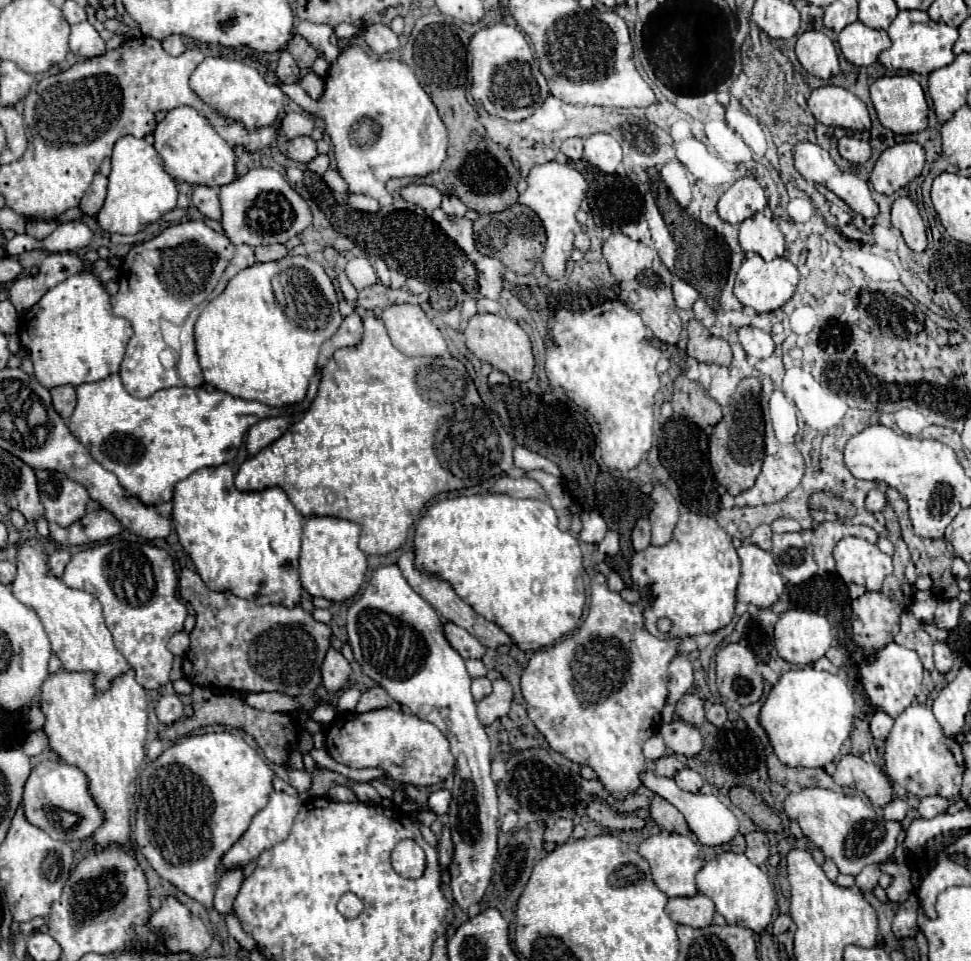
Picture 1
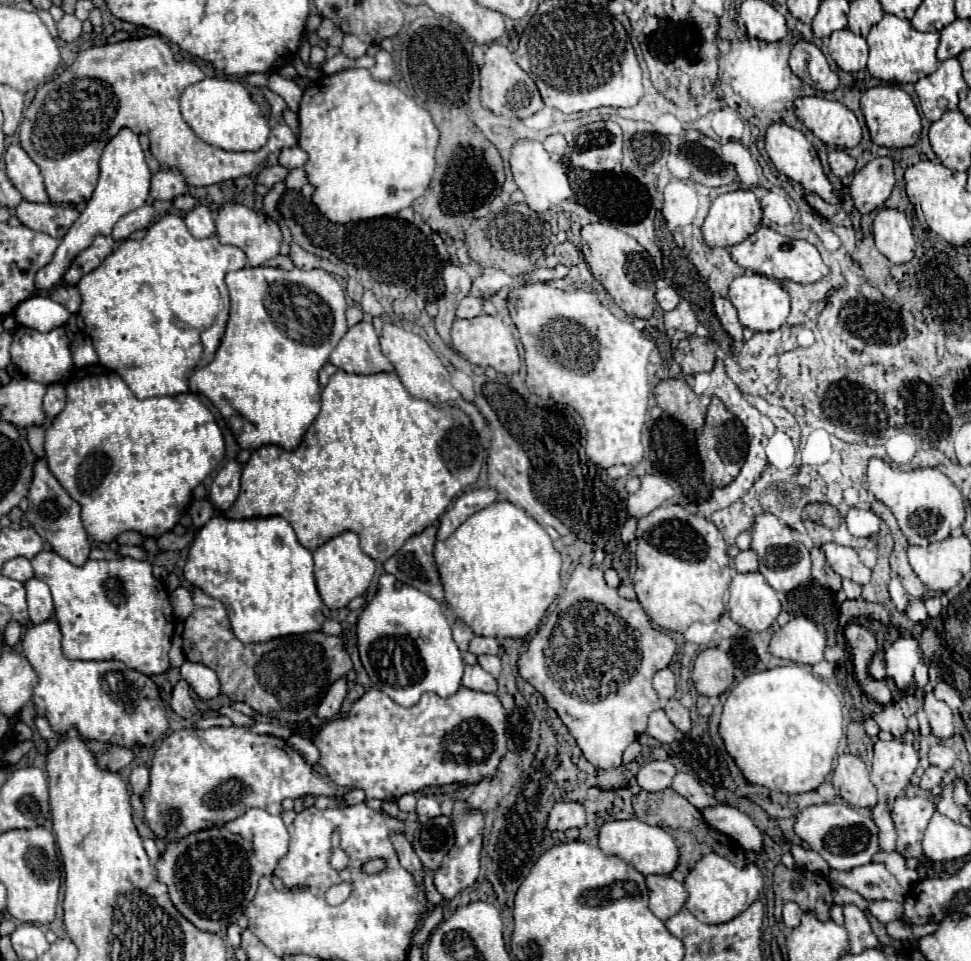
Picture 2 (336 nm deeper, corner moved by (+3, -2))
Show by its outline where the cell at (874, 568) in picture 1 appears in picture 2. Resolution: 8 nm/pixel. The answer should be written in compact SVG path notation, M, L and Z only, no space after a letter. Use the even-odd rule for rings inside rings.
M824 543L820 547L826 555L826 561L830 563L830 567L844 579L852 579L860 585L868 583L870 581L870 569L864 567L858 559L858 553L850 547L842 547L842 545L836 545L836 543Z

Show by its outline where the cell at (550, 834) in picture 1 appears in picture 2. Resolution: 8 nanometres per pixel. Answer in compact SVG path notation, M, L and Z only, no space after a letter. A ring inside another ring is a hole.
M558 801L548 817L550 831L566 831L570 827L584 827L584 825L586 825L586 813L582 803L578 801Z

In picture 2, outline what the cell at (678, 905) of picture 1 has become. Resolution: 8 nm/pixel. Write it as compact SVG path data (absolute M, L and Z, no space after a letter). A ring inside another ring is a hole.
M648 875L646 885L650 891L650 911L666 921L670 915L676 915L686 903L686 889L682 883L674 881L668 875Z

